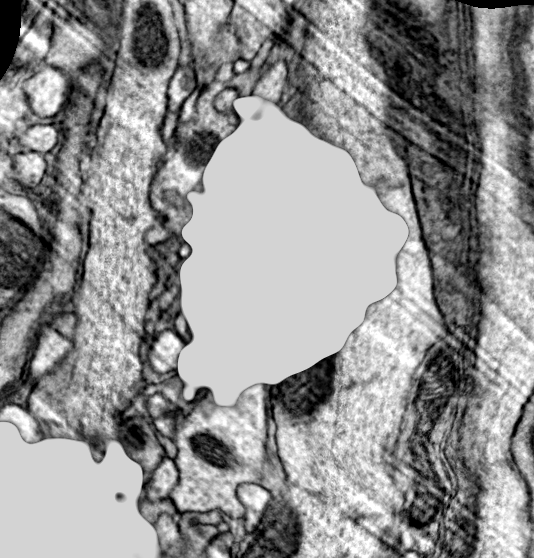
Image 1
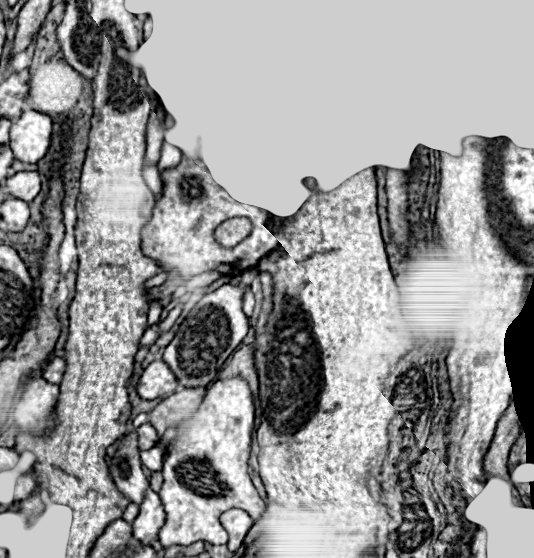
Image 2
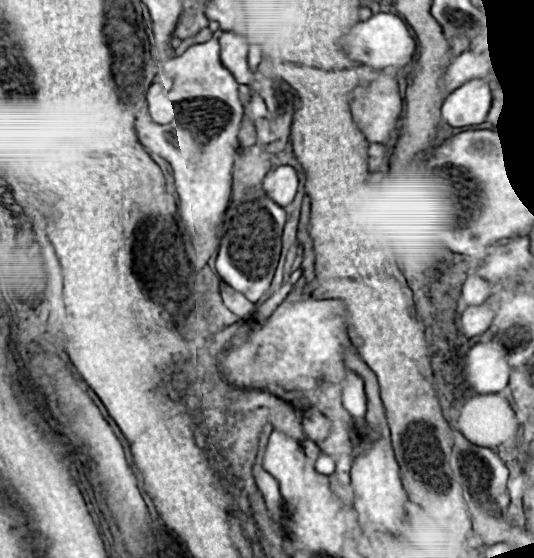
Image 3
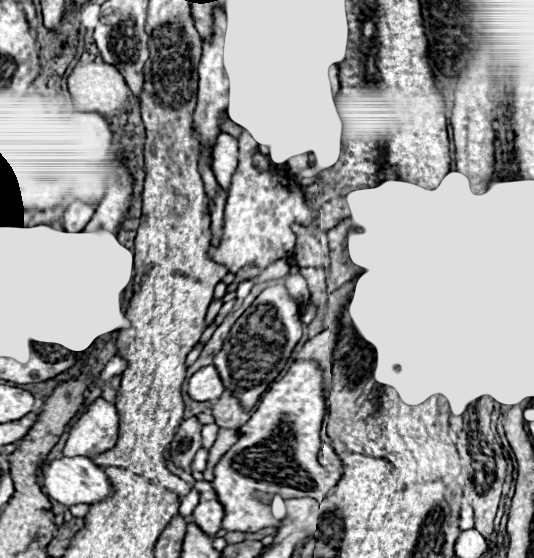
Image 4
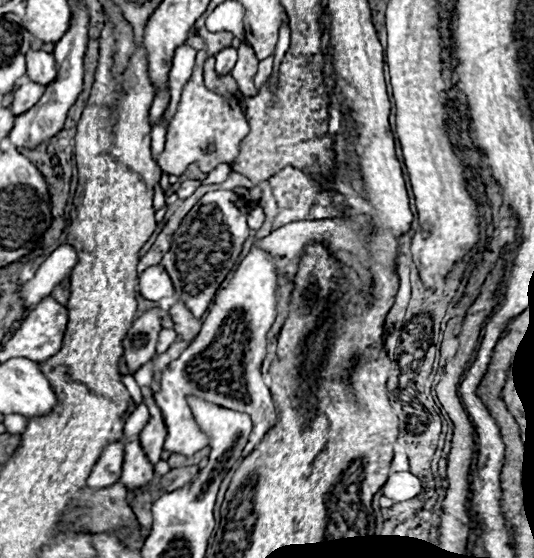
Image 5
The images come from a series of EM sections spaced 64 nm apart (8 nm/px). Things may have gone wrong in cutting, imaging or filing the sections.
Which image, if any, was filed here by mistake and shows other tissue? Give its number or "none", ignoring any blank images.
none

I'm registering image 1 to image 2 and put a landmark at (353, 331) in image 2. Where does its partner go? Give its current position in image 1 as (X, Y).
(381, 318)

